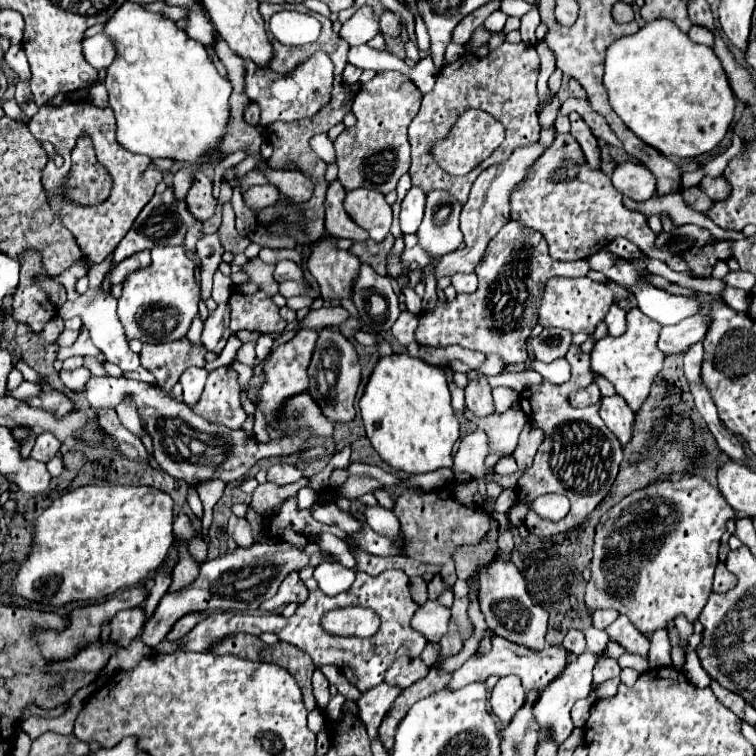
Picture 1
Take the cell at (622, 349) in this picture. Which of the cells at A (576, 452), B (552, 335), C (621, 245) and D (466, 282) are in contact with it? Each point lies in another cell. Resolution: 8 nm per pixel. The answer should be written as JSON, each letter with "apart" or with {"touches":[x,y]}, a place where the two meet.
{"A":{"touches":[591,365]},"B":"apart","C":"apart","D":"apart"}

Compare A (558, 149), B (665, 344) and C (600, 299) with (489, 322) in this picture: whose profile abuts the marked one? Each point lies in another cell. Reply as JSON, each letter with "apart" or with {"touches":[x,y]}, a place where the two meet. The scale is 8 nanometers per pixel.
{"A":{"touches":[546,243]},"B":"apart","C":{"touches":[544,286]}}

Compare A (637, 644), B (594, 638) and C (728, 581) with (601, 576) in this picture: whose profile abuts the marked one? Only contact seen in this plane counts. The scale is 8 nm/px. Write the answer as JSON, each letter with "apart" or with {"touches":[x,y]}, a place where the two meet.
{"A":{"touches":[637,628]},"B":"apart","C":{"touches":[713,577]}}

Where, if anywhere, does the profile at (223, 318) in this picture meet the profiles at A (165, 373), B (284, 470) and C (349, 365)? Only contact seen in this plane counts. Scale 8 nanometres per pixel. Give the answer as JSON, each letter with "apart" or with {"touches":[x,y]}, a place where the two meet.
{"A":{"touches":[208,350]},"B":"apart","C":"apart"}

